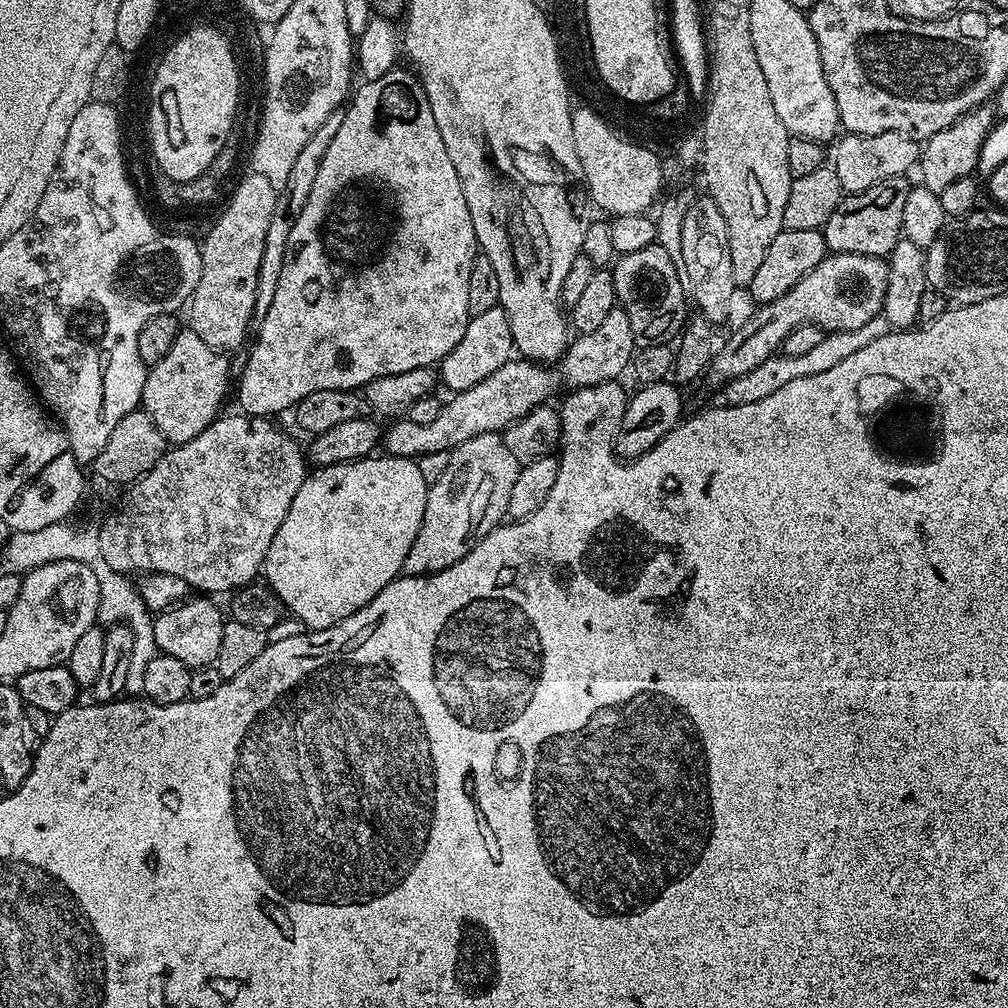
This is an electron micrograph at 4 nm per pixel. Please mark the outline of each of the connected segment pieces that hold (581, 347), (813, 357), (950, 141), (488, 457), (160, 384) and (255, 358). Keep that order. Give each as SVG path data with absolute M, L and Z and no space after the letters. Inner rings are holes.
M619 306L612 308L610 314L606 314L606 322L602 322L598 330L577 335L569 343L558 364L565 389L591 388L595 384L619 381L620 375L629 371L637 347L634 330L630 328L630 318L626 318L626 310Z
M884 315L870 318L866 326L858 326L858 330L842 330L841 332L830 332L824 335L822 342L814 347L814 350L807 351L806 354L797 357L786 357L783 354L773 354L768 360L762 362L760 366L754 366L746 374L728 381L723 385L725 401L728 404L749 404L750 402L762 402L762 398L774 394L774 390L782 390L786 382L794 382L794 378L806 378L810 374L822 374L822 370L830 370L833 366L838 366L838 362L843 362L850 358L850 354L855 354L862 350L862 346L870 346L870 342L875 342L877 338L882 338L888 331L888 323Z
M986 103L959 116L950 126L946 126L946 130L938 130L938 134L927 137L920 149L919 183L939 194L942 190L946 190L946 186L950 186L950 182L958 182L958 178L972 176L979 166L983 143L986 142L987 135L997 120L993 105Z
M497 433L480 434L478 437L470 438L469 441L462 442L450 452L447 459L449 459L448 465L441 470L440 477L431 481L426 498L426 514L422 518L418 538L414 538L414 546L410 546L410 554L406 554L404 572L409 576L433 576L434 573L449 568L450 562L459 561L460 540L462 540L462 536L466 532L466 524L468 524L468 500L480 482L482 482L482 486L488 484L490 488L494 488L492 498L490 498L488 518L490 520L499 518L503 521L508 516L510 493L522 466L516 461L514 454L510 454L510 450L506 450L503 439ZM430 512L438 512L438 514L430 514ZM434 516L444 516L444 522L448 524L448 528L444 528L444 534L442 534L444 540L442 540L442 550L438 552L438 556L446 558L446 546L448 546L448 552L452 552L450 544L452 544L452 532L454 532L454 556L450 556L446 560L434 560L434 556L430 556L432 540L428 540L428 536L430 536L430 518L436 522ZM446 530L448 530L448 540L446 540Z
M198 344L198 356L192 348L170 346L172 354L166 354L161 361L148 368L148 377L142 390L142 410L152 419L154 426L162 430L165 441L169 445L185 444L190 438L198 438L206 426L213 424L217 416L221 415L224 395L228 392L228 360L223 351L214 354L214 368L208 366L210 346ZM210 370L212 376L210 376ZM166 382L170 400L166 402Z
M396 66L376 80L365 80L359 85L361 88L358 89L359 87L357 87L347 101L344 108L345 121L339 127L338 134L335 134L328 153L322 158L322 164L318 167L318 176L314 178L314 186L311 187L306 206L303 207L302 214L299 215L293 230L290 231L288 249L285 252L284 265L279 275L278 286L275 287L274 300L268 311L266 311L264 320L259 321L260 333L256 336L256 345L253 346L252 353L249 354L248 361L244 364L244 373L240 376L240 389L236 392L236 400L240 403L239 411L243 415L272 418L275 417L275 412L284 412L287 408L288 411L295 409L296 403L302 398L306 398L306 394L314 394L318 390L346 390L350 392L363 389L366 384L373 382L376 378L382 378L383 375L403 374L419 368L432 368L439 365L440 361L446 358L446 354L450 354L450 350L454 350L454 346L458 346L458 342L462 342L462 334L466 334L466 326L470 319L468 314L470 266L474 266L478 255L474 222L470 222L470 206L466 206L466 194L462 194L462 182L458 182L458 170L454 170L454 162L450 162L450 154L446 154L446 142L442 142L442 134L438 134L438 122L434 122L434 110L426 98L426 90L419 79L411 71L408 72L403 72L400 66Z

